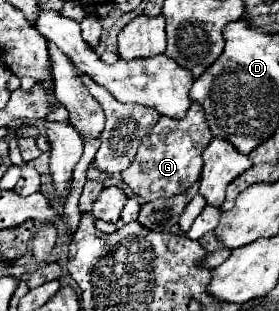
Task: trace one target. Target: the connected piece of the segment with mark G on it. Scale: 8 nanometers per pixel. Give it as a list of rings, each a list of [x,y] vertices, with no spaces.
[[[193,102],[185,118],[175,120],[163,116],[143,136],[135,160],[127,170],[121,172],[121,178],[137,196],[143,198],[143,202],[183,194],[187,188],[191,188],[191,184],[199,180],[199,172],[203,166],[201,154],[211,140],[213,140],[211,130],[203,120],[203,108],[199,108],[199,104]]]

